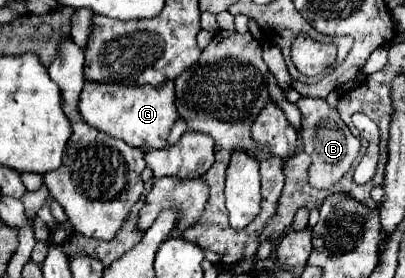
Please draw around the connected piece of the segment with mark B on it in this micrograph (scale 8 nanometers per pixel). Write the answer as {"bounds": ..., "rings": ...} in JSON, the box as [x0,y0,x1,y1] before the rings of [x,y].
{"bounds":[297,97,359,189],"rings":[[[301,97],[297,101],[297,107],[301,111],[301,129],[299,135],[303,139],[303,151],[311,157],[309,167],[309,185],[315,189],[329,189],[335,185],[351,167],[359,153],[359,139],[351,135],[349,127],[341,121],[339,113],[329,109],[325,99],[313,99],[313,97]]]}

